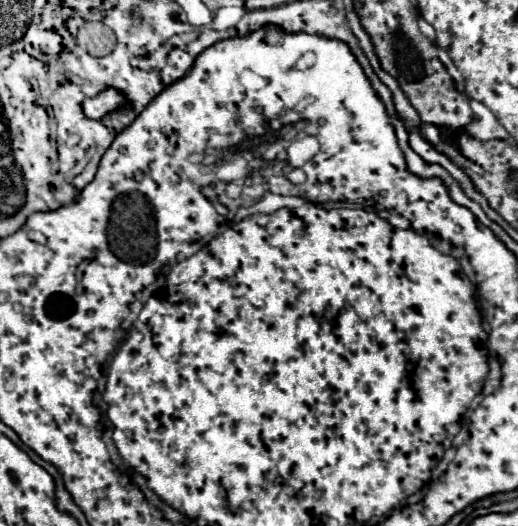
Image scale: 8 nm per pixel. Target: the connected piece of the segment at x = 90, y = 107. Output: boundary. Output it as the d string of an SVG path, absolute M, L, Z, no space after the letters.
M110 88L110 90L104 90L104 92L100 92L98 96L94 96L94 98L90 98L90 100L84 100L84 102L82 102L82 112L84 112L86 118L98 120L98 118L102 118L104 114L120 108L124 102L126 102L124 96L122 96L118 90L112 90L112 88Z

